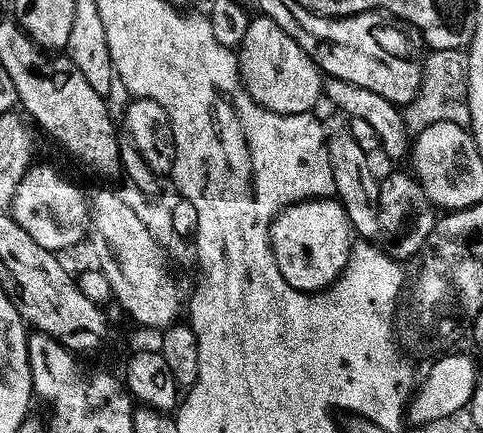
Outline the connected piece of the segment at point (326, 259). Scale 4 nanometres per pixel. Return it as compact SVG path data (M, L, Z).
M333 197L328 198L308 198L304 202L293 202L290 206L283 206L282 211L274 218L274 223L270 225L270 247L274 253L276 264L280 268L280 276L284 276L284 280L288 280L288 284L292 284L292 288L297 290L304 290L307 292L317 292L324 290L326 287L332 285L341 276L343 268L345 268L346 261L349 258L350 247L352 243L352 229L350 220L346 215L345 208L338 200Z

